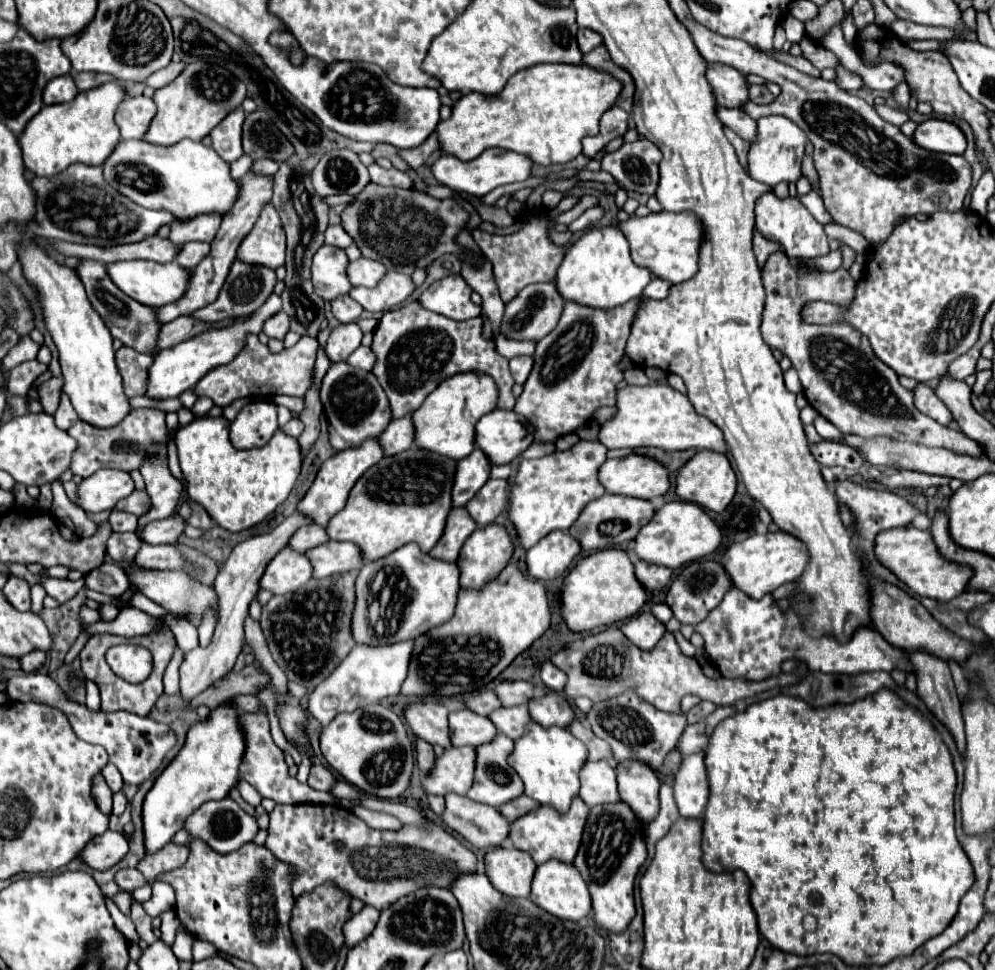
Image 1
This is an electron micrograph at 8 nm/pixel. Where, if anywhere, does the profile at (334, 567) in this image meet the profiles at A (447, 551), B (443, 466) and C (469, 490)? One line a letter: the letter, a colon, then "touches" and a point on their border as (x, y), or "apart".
A: apart
B: touches (351, 543)
C: apart

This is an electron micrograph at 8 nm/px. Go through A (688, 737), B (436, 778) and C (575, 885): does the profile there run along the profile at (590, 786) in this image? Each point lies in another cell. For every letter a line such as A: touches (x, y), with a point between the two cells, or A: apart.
A: apart
B: apart
C: apart

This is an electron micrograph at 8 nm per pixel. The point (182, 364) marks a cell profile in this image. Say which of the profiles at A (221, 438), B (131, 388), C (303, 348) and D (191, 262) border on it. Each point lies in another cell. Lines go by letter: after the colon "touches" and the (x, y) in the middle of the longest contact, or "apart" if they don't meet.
A: apart
B: touches (147, 374)
C: touches (228, 361)
D: apart

